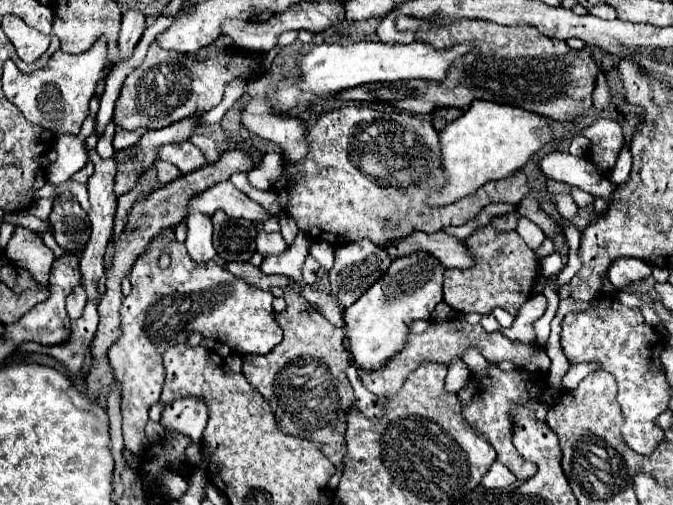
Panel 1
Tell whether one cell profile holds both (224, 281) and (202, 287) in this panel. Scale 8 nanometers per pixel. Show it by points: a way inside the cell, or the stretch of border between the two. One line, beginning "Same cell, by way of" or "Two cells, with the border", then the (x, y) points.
Same cell, by way of (212, 283)

